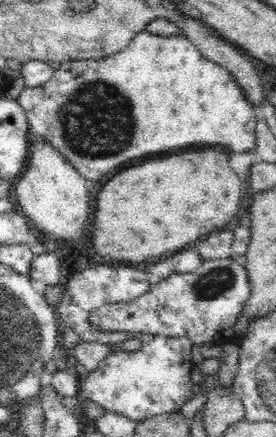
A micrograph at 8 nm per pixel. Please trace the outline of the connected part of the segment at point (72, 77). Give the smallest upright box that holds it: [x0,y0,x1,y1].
[16,30,258,180]

